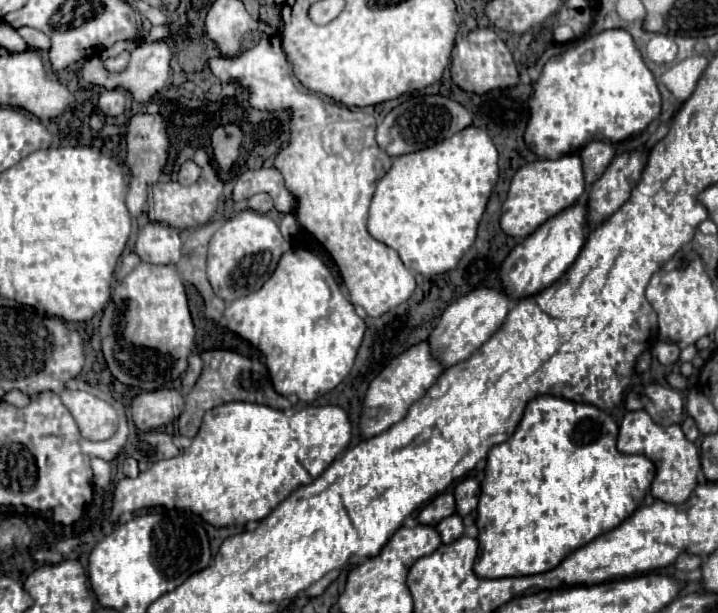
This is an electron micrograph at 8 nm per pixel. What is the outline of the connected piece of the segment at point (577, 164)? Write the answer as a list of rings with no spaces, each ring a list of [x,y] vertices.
[[[564,155],[554,161],[544,159],[544,161],[526,163],[512,177],[508,197],[502,205],[500,227],[510,237],[528,237],[546,219],[578,203],[582,193],[584,193],[584,179],[582,179],[582,161],[578,155]]]

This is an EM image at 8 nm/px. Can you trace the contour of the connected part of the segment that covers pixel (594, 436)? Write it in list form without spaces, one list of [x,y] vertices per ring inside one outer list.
[[[552,395],[530,401],[514,435],[494,445],[488,455],[476,515],[476,527],[480,531],[480,557],[474,565],[476,575],[498,579],[546,573],[558,567],[572,551],[628,519],[650,491],[656,467],[646,455],[620,453],[616,449],[616,437],[616,421],[594,405]]]

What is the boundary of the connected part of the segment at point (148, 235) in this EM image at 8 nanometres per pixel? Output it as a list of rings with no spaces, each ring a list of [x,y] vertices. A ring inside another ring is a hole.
[[[146,223],[138,233],[136,253],[144,263],[176,265],[182,257],[178,229],[162,223]]]

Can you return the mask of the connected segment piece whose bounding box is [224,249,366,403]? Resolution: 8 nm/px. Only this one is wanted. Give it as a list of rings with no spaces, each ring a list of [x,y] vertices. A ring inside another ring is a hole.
[[[306,249],[286,251],[272,277],[258,291],[232,301],[226,307],[224,317],[230,331],[238,333],[262,351],[274,389],[280,395],[294,393],[300,401],[306,403],[312,403],[316,397],[326,395],[338,383],[342,383],[342,379],[348,377],[366,329],[364,321],[356,315],[354,305],[340,293],[340,287],[336,279],[332,279],[328,267],[322,263],[320,257]]]

